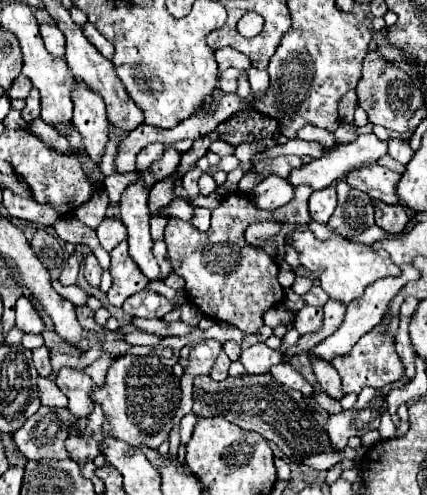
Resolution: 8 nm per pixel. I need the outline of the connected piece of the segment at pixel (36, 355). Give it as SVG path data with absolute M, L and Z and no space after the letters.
M46 346L34 348L34 350L32 350L32 360L34 360L34 366L36 366L36 370L38 370L40 376L50 376L50 374L52 374L50 352L48 352Z

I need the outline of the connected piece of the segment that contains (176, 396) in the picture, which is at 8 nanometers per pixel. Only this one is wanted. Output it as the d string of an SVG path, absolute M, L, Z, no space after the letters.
M118 356L106 374L106 384L92 390L92 400L98 402L112 424L114 436L128 444L144 444L148 448L158 448L168 440L172 430L172 418L180 404L180 384L156 356Z

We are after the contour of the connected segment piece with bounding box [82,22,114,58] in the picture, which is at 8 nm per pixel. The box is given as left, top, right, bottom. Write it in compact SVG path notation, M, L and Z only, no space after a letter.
M84 24L82 26L82 30L84 30L84 36L90 40L90 44L94 44L94 48L104 56L104 58L112 58L114 56L114 44L112 42L108 42L92 24Z

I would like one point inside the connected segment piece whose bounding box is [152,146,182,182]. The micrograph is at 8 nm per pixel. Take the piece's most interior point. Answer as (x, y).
(169, 162)

